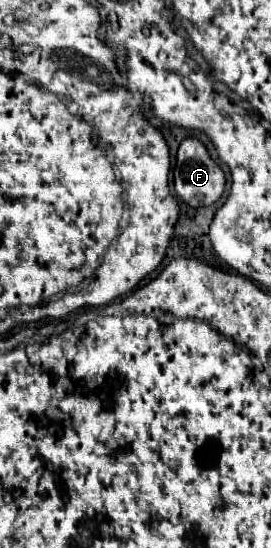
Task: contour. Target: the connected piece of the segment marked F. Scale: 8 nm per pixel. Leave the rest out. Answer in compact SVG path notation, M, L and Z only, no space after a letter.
M188 136L180 142L180 148L178 148L178 158L176 158L176 168L174 168L174 188L176 188L176 196L198 208L198 206L210 206L214 204L222 192L224 192L224 186L226 186L226 176L222 172L222 168L218 166L218 162L210 156L210 152L206 150L206 146L194 138L194 136Z

